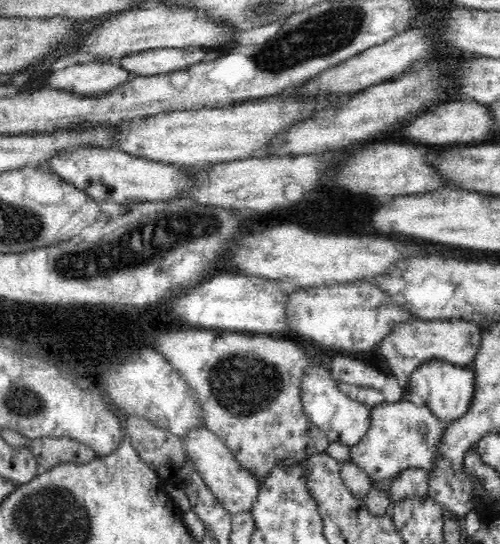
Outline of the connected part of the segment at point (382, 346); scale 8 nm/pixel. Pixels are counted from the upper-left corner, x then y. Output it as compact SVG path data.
M411 317L392 325L391 330L379 340L375 350L383 356L387 368L397 376L399 386L407 392L411 373L430 361L440 361L461 367L471 366L482 341L481 328L464 320L423 320Z

